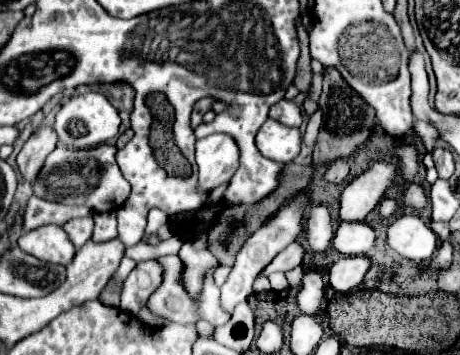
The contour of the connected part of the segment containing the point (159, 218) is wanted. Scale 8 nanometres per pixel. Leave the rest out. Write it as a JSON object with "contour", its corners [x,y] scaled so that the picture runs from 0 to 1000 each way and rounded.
{"contour":[[[328,589],[324,594],[324,628],[320,628],[320,656],[315,656],[315,668],[311,668],[311,679],[328,662],[328,656],[337,656],[337,651],[346,651],[346,639],[354,634],[354,628],[363,628],[363,600],[354,600],[350,589]]]}

